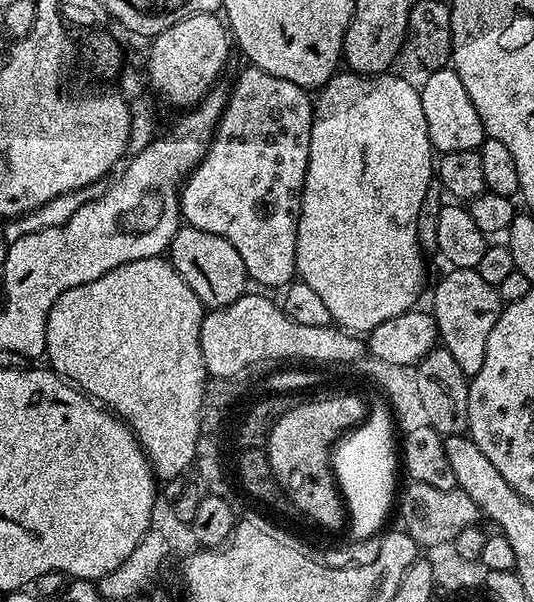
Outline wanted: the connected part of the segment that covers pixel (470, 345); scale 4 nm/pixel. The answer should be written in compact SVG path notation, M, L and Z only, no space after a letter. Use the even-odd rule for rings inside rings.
M450 268L448 272L449 274L433 289L431 312L437 324L440 344L447 351L451 351L455 363L459 363L459 371L463 371L465 376L471 379L477 374L479 367L483 367L483 354L487 352L487 339L491 335L491 327L495 327L495 319L499 319L503 302L501 296L497 294L496 285L487 283L487 279L483 279L483 275L479 275L476 269Z

